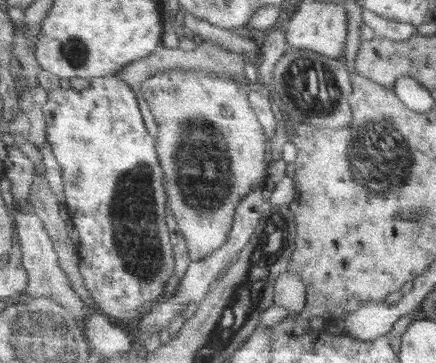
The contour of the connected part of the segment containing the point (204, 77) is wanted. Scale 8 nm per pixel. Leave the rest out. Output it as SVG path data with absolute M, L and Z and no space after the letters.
M170 69L144 82L142 93L158 120L160 158L168 172L168 192L172 210L180 222L192 261L207 259L222 248L235 227L240 203L268 178L268 138L248 96L251 89L241 78L231 74L201 70Z

